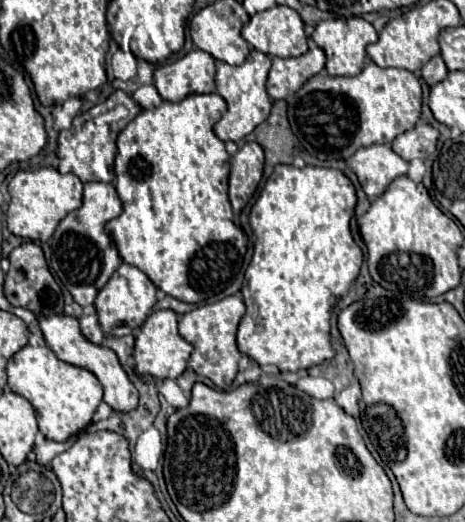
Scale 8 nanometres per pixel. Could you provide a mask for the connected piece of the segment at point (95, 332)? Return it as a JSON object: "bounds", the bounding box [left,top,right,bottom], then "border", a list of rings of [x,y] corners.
{"bounds":[78,315,104,345],"border":[[[84,315],[84,317],[80,317],[78,321],[80,321],[80,331],[82,331],[82,335],[84,335],[88,341],[92,341],[92,343],[96,343],[96,345],[102,343],[104,335],[102,335],[102,329],[98,327],[96,315]]]}

